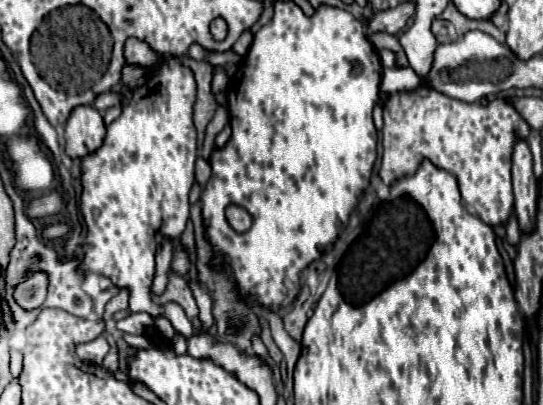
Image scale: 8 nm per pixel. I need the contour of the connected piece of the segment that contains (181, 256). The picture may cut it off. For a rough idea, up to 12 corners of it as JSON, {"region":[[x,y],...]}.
{"region":[[175,247],[171,269],[187,275],[189,257],[183,247]]}

